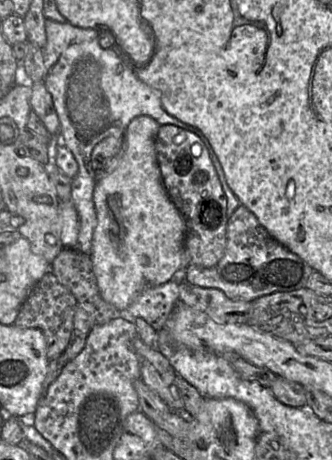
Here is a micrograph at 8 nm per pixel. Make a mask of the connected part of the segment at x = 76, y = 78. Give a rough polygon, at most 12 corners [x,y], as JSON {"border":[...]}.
{"border":[[47,18],[44,84],[78,172],[77,248],[97,226],[93,148],[137,116],[205,134],[167,113],[98,30]]}

